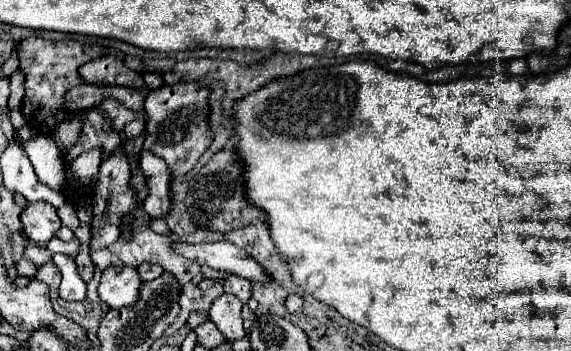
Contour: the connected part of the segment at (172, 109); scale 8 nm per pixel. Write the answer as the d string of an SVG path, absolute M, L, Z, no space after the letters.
M185 82L151 90L145 98L147 128L143 148L163 158L171 176L187 174L211 144L211 132L207 130L207 96L209 92L205 88L199 88L193 82Z

